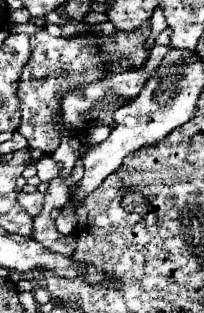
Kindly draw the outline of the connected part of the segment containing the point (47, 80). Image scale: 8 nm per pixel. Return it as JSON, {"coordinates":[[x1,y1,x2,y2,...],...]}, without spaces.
{"coordinates":[[146,20,144,24,140,24,140,28,136,28,132,32,118,32,116,30,112,36,102,36,102,34,96,34,96,32,84,32,84,34,70,36,70,38,54,38,44,28,38,34,34,34,30,38,32,60,26,64,26,68,22,72,22,80,20,80,22,120,20,120,18,132,28,140,28,146,38,148,44,154,52,154,62,142,60,128,58,128,62,124,62,118,58,122,54,122,54,116,62,116,62,98,68,92,84,88,90,82,96,82,96,80,108,78,112,74,120,74,120,72,144,66,148,62,148,56,150,56,150,50,146,50,148,38,150,38,150,20]]}

